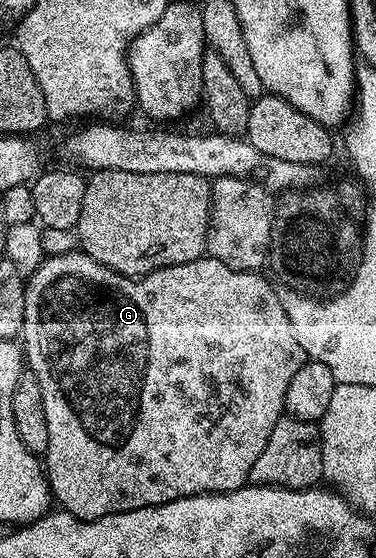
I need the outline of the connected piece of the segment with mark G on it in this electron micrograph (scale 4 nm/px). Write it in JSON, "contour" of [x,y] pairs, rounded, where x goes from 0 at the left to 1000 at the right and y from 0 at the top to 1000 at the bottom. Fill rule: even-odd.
{"contour":[[[218,448],[125,461],[106,468],[101,478],[82,482],[64,511],[59,638],[72,658],[101,677],[101,692],[112,692],[122,771],[133,771],[122,851],[146,901],[168,916],[213,932],[258,932],[293,921],[439,903],[497,889],[604,885],[662,866],[660,851],[665,842],[676,842],[676,828],[686,828],[686,814],[697,814],[697,806],[707,806],[707,792],[718,792],[718,771],[729,771],[734,758],[758,744],[761,692],[814,651],[803,620],[793,620],[793,606],[782,606],[782,591],[771,591],[771,570],[761,570],[750,541],[739,541],[726,504],[710,493],[691,493],[702,491],[622,484],[545,455],[516,470],[441,477],[354,498],[271,477],[271,470],[239,462]]]}

